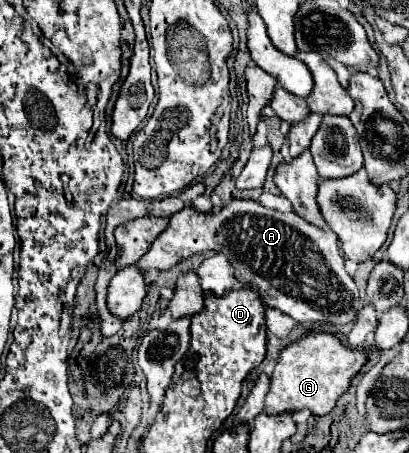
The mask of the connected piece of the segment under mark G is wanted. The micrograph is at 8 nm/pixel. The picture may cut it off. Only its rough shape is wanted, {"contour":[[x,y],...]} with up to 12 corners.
{"contour":[[331,333],[281,351],[265,413],[333,411],[365,353]]}

